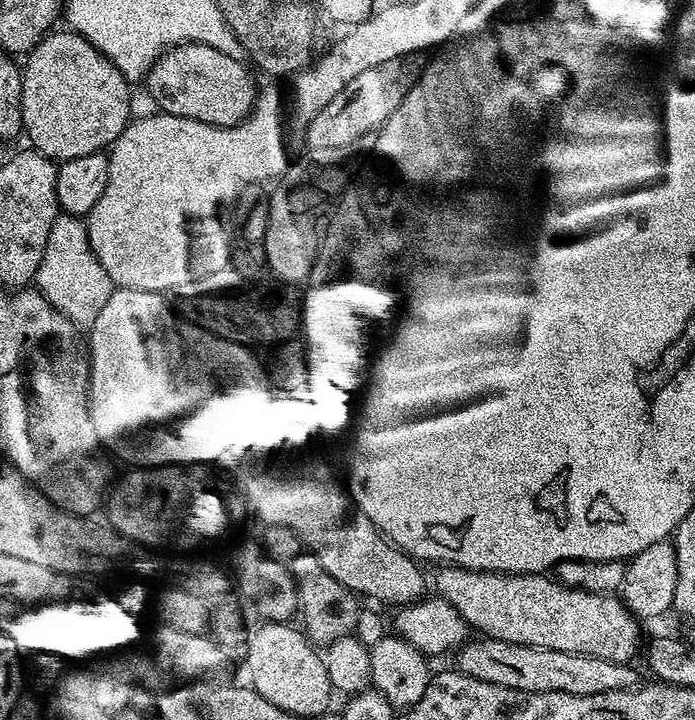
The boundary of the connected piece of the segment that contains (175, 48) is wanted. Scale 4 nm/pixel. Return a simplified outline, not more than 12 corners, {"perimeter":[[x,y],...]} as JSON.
{"perimeter":[[174,44],[152,63],[160,112],[210,126],[248,117],[258,83],[214,46]]}

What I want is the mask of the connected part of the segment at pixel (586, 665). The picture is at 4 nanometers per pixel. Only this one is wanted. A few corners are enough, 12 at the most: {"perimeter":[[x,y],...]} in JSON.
{"perimeter":[[476,638],[470,678],[523,692],[606,694],[641,683],[631,663]]}

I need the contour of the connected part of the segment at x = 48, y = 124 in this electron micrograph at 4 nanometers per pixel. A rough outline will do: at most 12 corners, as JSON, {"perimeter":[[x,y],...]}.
{"perimeter":[[53,30],[22,64],[23,135],[55,162],[104,152],[130,82]]}

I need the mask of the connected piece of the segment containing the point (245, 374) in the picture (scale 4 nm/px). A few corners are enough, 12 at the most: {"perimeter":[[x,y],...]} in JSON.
{"perimeter":[[116,288],[86,336],[94,434],[204,466],[274,392],[251,347]]}

